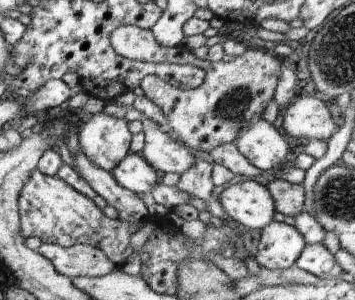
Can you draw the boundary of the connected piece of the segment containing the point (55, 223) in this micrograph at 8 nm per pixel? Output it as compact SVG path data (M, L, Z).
M37 167L26 179L18 195L20 234L24 237L39 237L43 244L57 244L68 248L75 244L89 244L99 248L116 266L125 265L135 252L129 243L135 233L132 226L119 218L105 216L92 199L73 189L59 176L44 174Z

